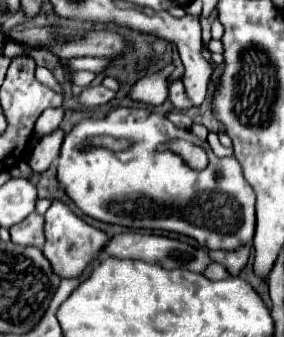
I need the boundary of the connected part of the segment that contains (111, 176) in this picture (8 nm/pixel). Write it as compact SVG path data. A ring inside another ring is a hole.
M115 108L105 118L85 118L73 126L73 130L65 136L61 146L61 156L57 164L57 180L65 188L65 194L75 202L75 206L89 218L107 224L119 224L135 230L167 230L185 234L195 238L199 244L209 250L235 250L253 240L255 234L255 192L251 184L245 180L243 170L235 158L217 158L209 148L207 140L199 140L189 130L177 128L167 120L165 114L153 108ZM95 136L113 136L113 138L129 138L133 146L123 152L113 152L103 146L83 148L83 142ZM187 138L193 144L199 144L209 154L209 166L201 172L191 170L183 158L173 152L157 152L157 146L173 140Z

